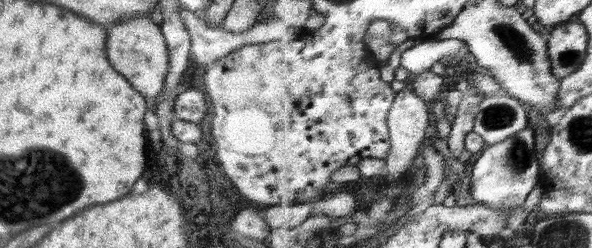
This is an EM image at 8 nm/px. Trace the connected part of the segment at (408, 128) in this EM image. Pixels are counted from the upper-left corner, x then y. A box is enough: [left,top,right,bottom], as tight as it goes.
[383,88,433,181]

